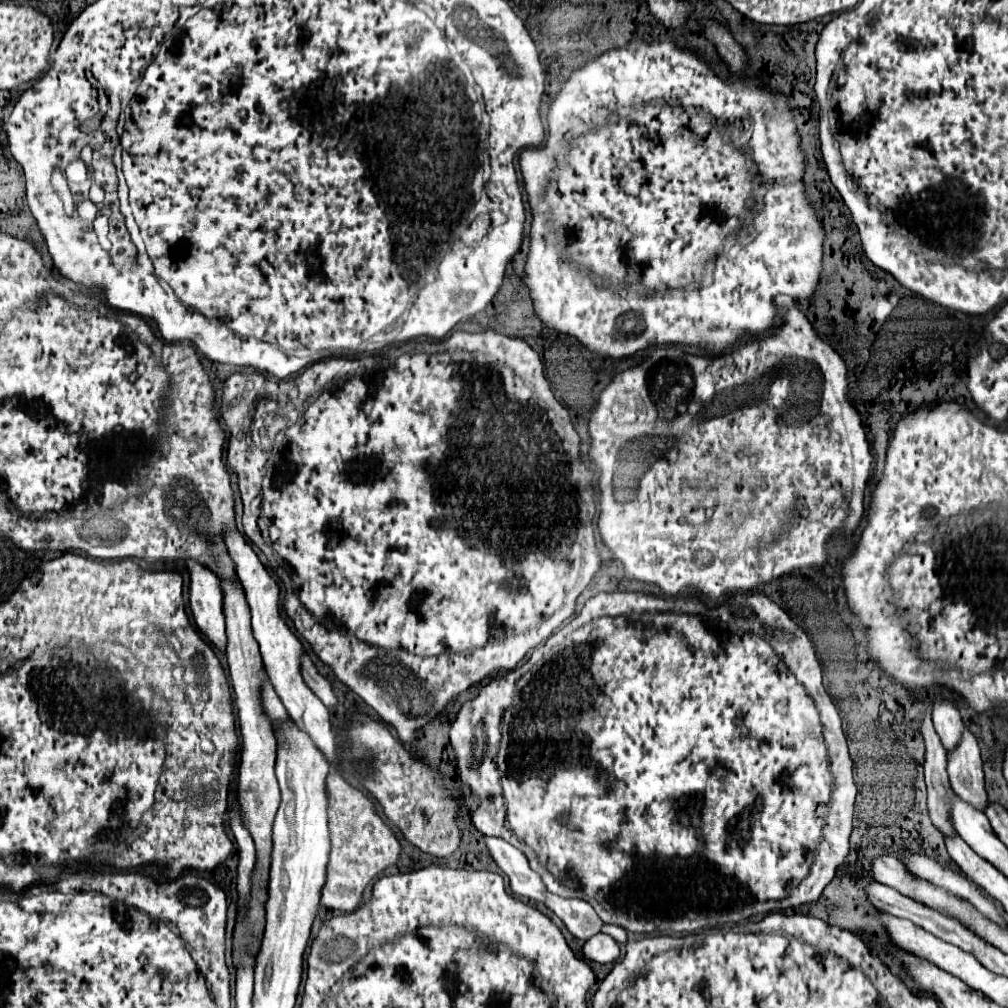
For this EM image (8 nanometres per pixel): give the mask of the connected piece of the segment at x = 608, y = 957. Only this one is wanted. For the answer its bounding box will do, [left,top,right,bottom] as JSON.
[583,933,619,963]

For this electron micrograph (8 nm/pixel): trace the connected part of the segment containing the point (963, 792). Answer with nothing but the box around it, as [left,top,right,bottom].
[947,727,987,809]

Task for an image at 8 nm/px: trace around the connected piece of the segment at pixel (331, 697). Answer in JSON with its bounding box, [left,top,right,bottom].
[301,655,337,709]

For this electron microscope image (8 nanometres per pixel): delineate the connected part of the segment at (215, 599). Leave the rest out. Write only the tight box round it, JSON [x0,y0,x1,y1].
[185,559,225,651]

